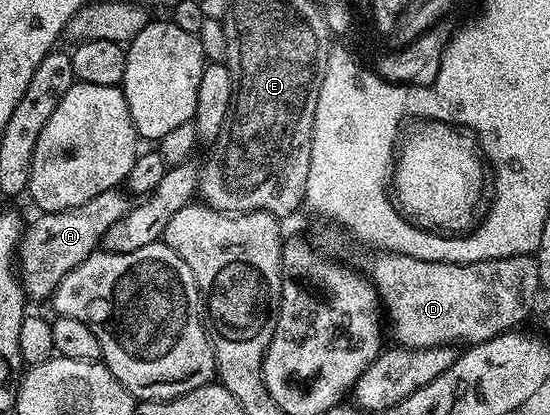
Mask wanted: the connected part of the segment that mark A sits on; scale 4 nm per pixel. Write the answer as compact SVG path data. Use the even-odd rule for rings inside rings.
M115 189L100 193L92 197L92 201L84 201L84 205L67 211L39 214L39 219L23 230L16 248L16 267L20 272L23 292L29 298L31 295L34 299L49 300L61 279L90 254L99 250L106 231L112 229L112 225L120 221L120 217L124 217L131 206L131 200L121 190Z

